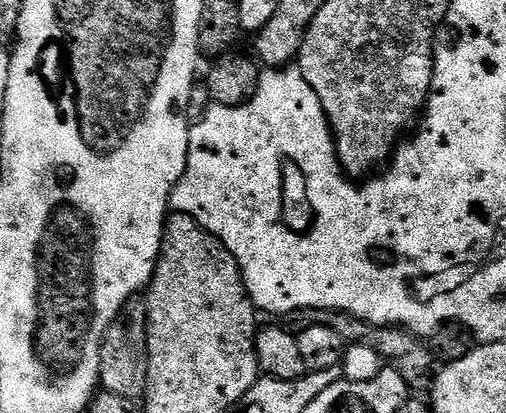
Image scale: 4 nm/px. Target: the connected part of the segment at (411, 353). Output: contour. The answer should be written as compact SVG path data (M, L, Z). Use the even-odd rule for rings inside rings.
M294 309L282 314L281 324L283 328L296 335L309 327L317 327L318 325L330 327L331 330L337 331L337 335L341 335L344 343L373 347L373 351L377 351L379 358L386 362L390 368L396 369L401 375L401 379L407 381L408 386L415 387L418 381L425 380L424 382L426 382L432 376L433 368L431 369L431 365L433 366L433 358L430 348L424 342L422 345L419 342L422 340L416 334L407 332L406 329L376 327L368 321L362 321L348 313L339 313L335 309Z

